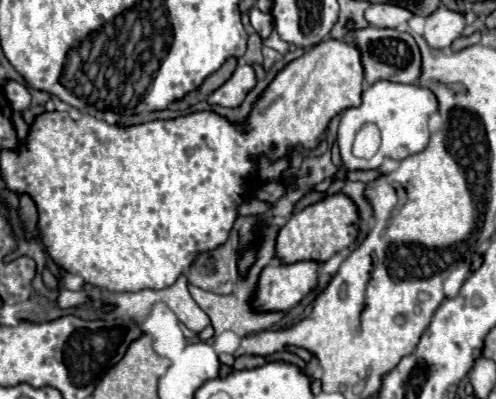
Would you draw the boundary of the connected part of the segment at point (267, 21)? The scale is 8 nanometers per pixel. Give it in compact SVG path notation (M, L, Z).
M252 7L250 9L250 25L256 29L256 33L266 39L270 37L270 33L274 31L274 25L272 25L272 17L262 13L258 7Z

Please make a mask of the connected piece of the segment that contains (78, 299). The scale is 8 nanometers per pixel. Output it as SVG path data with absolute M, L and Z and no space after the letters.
M62 289L60 295L58 295L58 305L60 307L74 307L74 305L80 305L84 303L88 297L84 291L68 291L68 289Z

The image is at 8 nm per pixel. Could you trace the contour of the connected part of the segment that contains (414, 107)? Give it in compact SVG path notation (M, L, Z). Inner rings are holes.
M376 81L376 85L370 85L362 93L362 103L358 107L350 107L342 113L340 127L338 127L338 145L340 145L340 155L342 155L342 167L338 169L338 177L344 177L350 171L368 171L368 169L378 169L384 159L404 159L408 155L420 153L426 149L430 141L430 131L428 131L428 119L432 113L438 111L438 101L436 95L430 89L424 89L420 85L404 85L404 83L392 83L392 81ZM374 123L380 133L382 133L382 145L378 153L372 159L360 159L352 153L352 143L360 127Z

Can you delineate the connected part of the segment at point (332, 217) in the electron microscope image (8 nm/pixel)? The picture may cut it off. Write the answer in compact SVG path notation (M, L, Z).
M334 193L324 197L318 203L308 205L306 209L294 213L290 221L280 229L276 239L276 253L284 263L296 263L304 259L328 261L338 251L350 247L358 237L358 207L346 193Z

